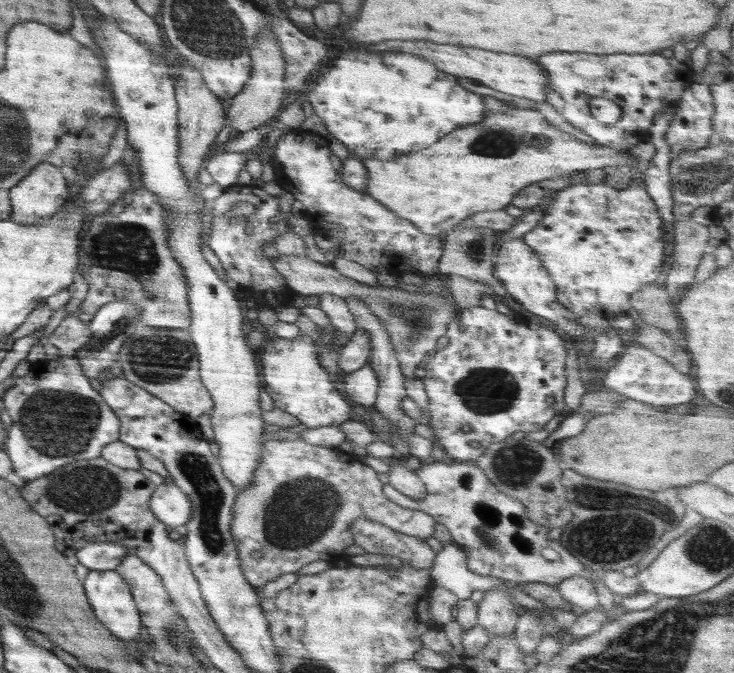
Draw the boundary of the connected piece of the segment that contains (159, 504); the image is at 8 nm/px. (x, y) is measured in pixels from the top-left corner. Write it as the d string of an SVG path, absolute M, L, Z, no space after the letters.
M170 481L156 486L149 505L160 522L173 527L188 524L193 512L188 495Z

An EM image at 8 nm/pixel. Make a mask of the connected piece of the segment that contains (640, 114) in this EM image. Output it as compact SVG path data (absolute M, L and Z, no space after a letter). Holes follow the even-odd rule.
M552 52L534 58L536 63L540 63L548 71L548 90L546 90L546 101L559 112L566 122L570 122L573 127L580 129L584 134L592 137L600 145L609 148L620 149L621 152L628 152L637 144L649 142L651 139L651 127L655 119L655 113L666 106L677 101L682 91L692 82L694 71L683 62L679 62L674 57L667 58L661 53L656 54L570 54L570 52ZM592 98L606 98L622 109L622 116L616 124L604 125L598 122L592 114L588 103Z

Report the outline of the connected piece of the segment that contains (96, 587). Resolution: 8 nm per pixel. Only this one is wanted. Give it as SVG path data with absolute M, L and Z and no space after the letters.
M92 570L86 576L83 583L85 594L88 598L89 606L95 618L109 632L120 641L129 643L140 639L142 630L141 612L137 610L136 602L132 598L132 592L122 576L115 570L98 571Z

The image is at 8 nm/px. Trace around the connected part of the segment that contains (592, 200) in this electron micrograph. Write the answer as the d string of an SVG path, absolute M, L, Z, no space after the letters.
M603 181L599 184L570 185L568 188L558 192L550 209L545 210L544 216L540 218L540 224L534 227L534 230L522 235L520 239L534 250L534 254L538 256L541 266L550 274L551 280L556 285L556 299L558 299L558 303L562 303L562 306L570 311L574 311L574 314L579 317L594 312L594 314L612 319L614 316L631 313L630 296L634 292L638 292L646 284L662 281L661 265L664 258L664 232L662 232L662 225L664 224L662 224L662 218L658 214L657 206L646 193L644 182L634 181L625 190L616 190L610 188Z

